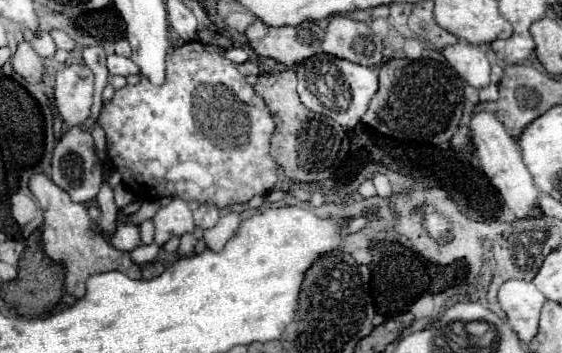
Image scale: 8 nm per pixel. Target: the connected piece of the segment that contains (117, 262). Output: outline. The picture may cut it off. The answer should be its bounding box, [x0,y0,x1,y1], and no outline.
[30,173,140,299]

